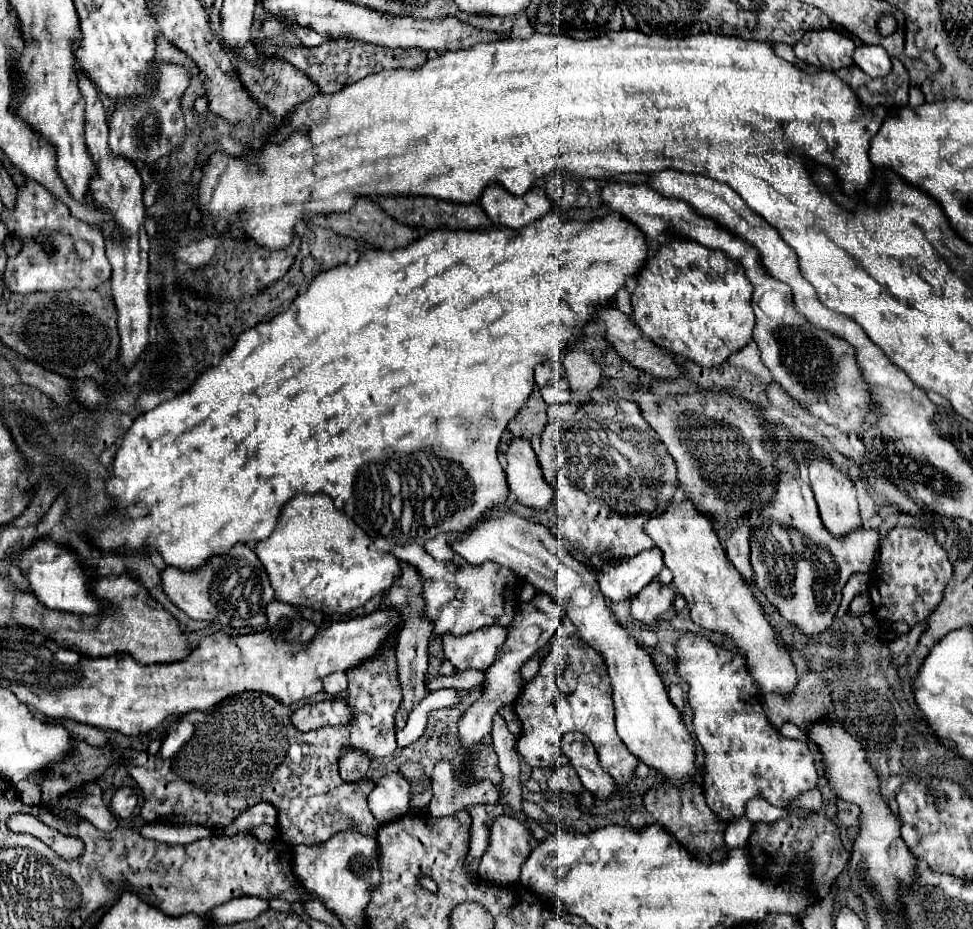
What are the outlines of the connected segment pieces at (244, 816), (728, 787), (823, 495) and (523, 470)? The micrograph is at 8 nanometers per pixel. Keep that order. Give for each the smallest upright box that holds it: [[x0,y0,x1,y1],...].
[[215,803,277,837],[681,633,817,821],[809,459,861,539],[507,437,553,509]]

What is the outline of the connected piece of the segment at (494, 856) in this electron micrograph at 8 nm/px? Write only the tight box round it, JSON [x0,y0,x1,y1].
[479,815,531,885]

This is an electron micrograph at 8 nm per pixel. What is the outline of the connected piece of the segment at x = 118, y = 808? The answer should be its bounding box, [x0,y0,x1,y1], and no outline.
[111,787,137,819]

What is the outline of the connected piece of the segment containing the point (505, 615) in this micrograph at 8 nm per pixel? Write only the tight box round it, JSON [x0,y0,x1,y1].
[423,535,517,639]

